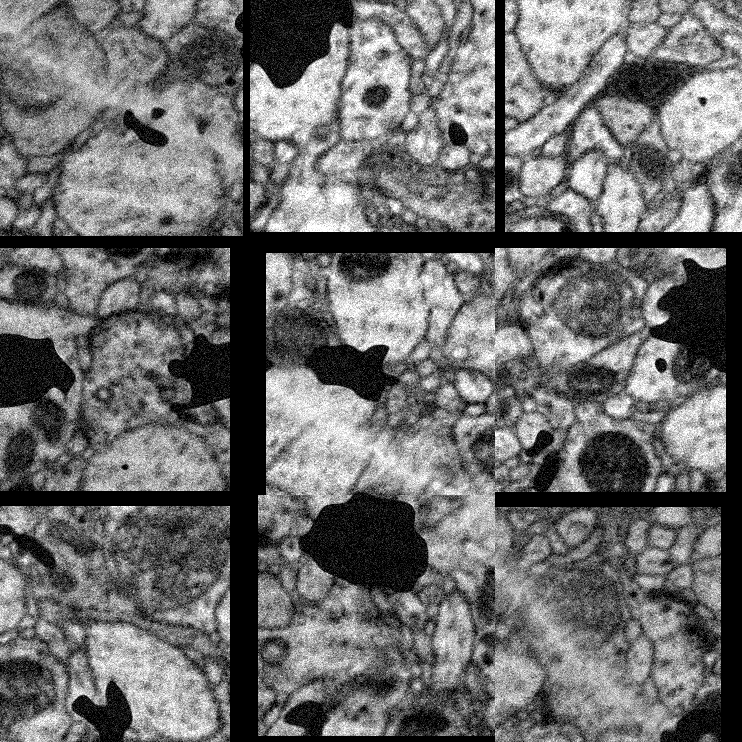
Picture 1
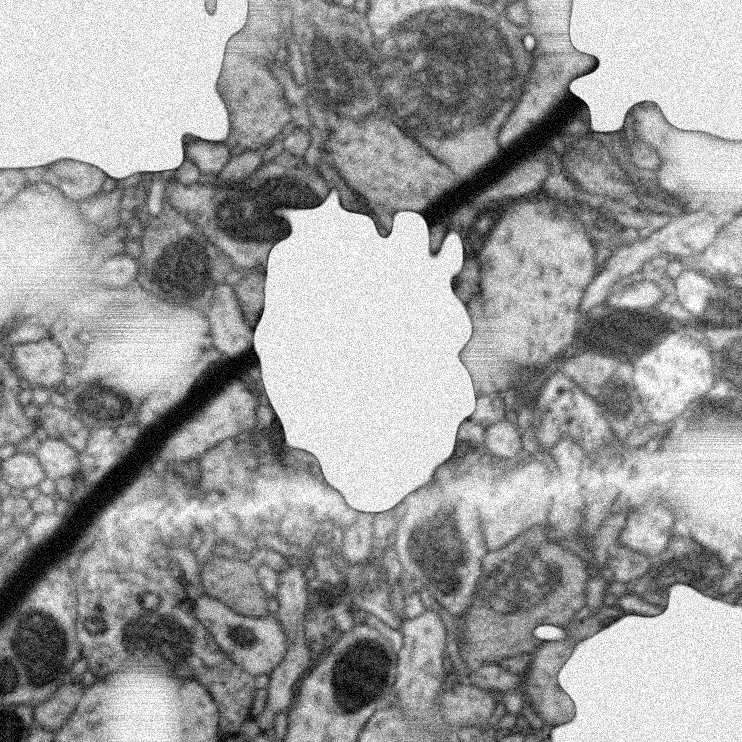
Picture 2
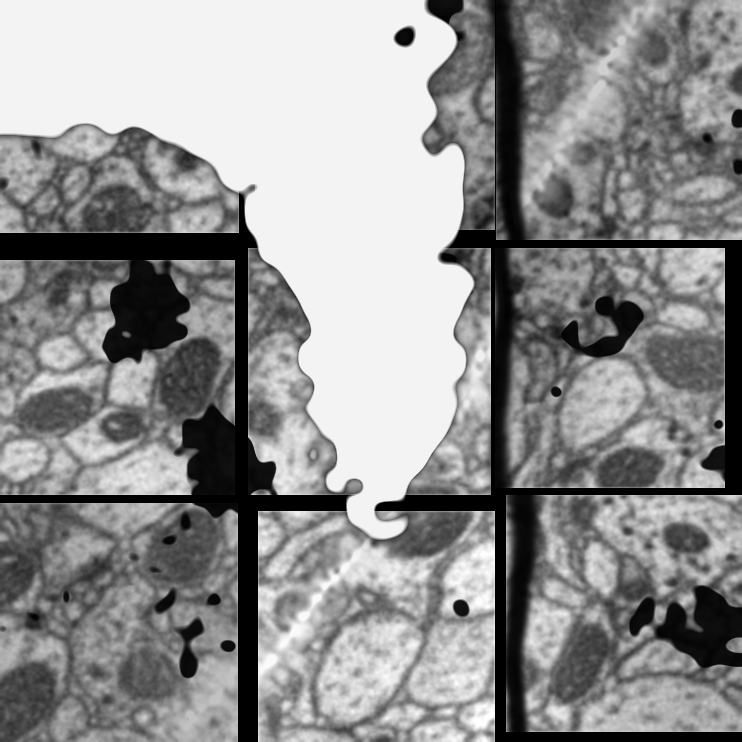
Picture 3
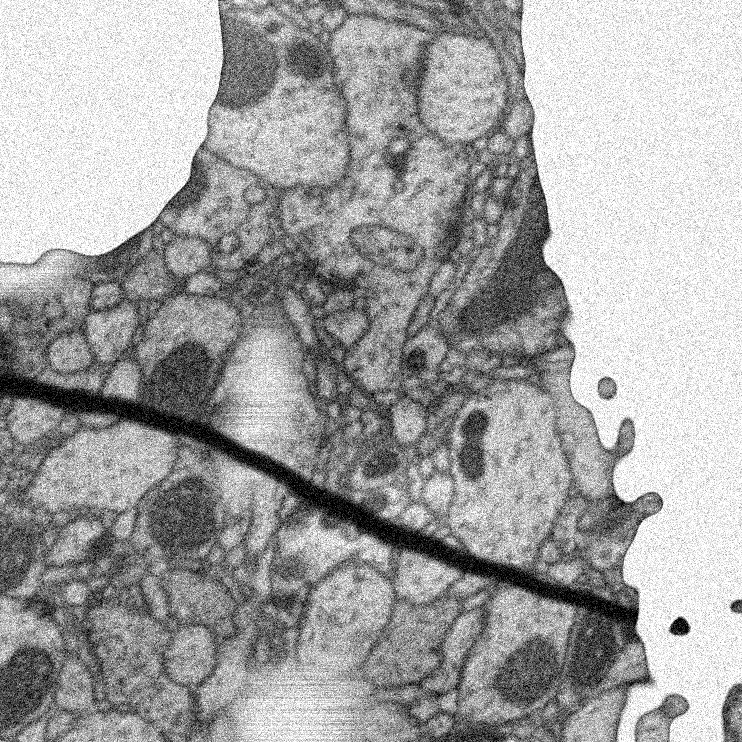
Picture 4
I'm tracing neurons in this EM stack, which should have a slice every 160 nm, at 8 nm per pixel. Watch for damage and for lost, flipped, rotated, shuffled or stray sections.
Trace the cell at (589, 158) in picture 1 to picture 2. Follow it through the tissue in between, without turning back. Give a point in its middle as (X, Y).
(570, 459)

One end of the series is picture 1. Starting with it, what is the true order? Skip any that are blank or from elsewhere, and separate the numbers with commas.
1, 2, 3, 4

